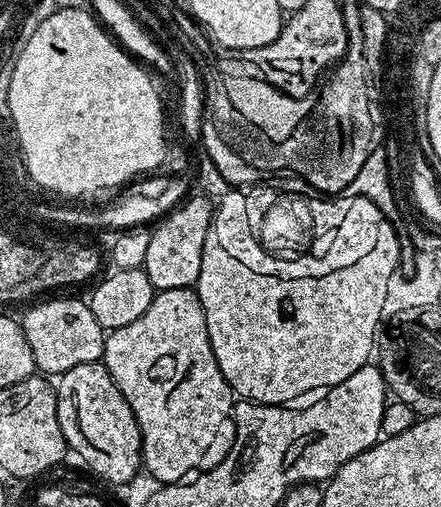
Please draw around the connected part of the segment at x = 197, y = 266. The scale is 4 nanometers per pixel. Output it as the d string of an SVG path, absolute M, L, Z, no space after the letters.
M204 194L194 195L189 195L183 202L175 205L155 225L157 228L151 229L152 237L150 246L146 249L143 270L156 292L195 288L200 277L202 250L206 246L206 234L212 225L214 204Z

